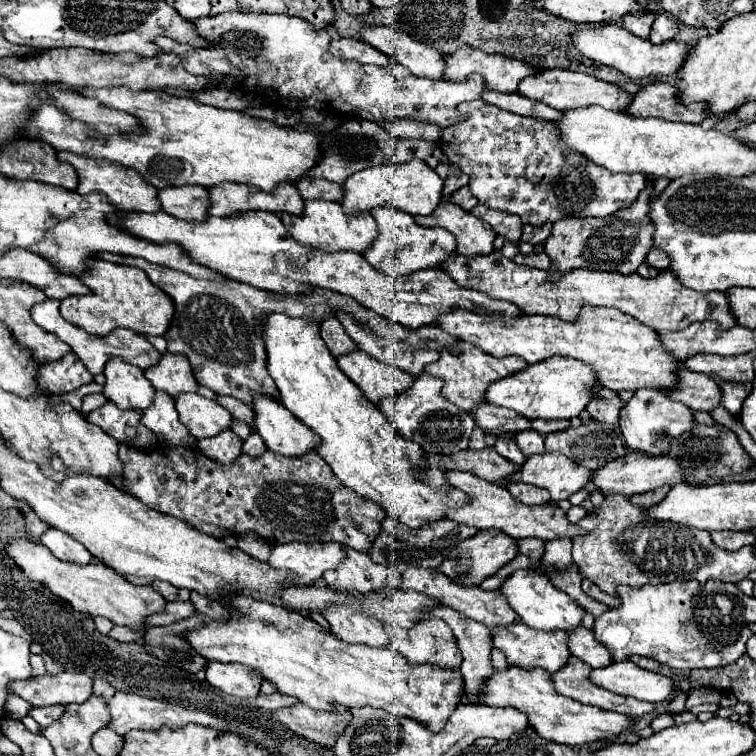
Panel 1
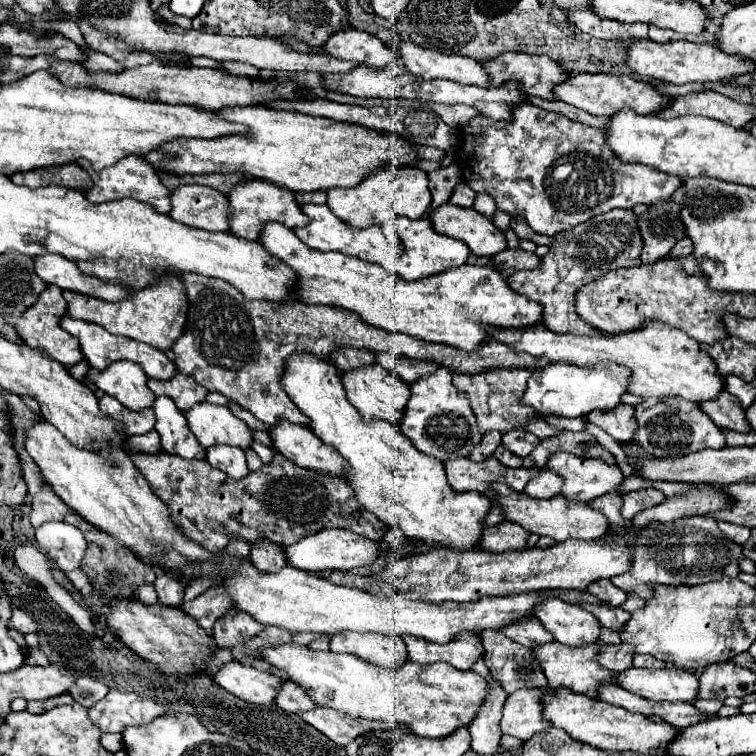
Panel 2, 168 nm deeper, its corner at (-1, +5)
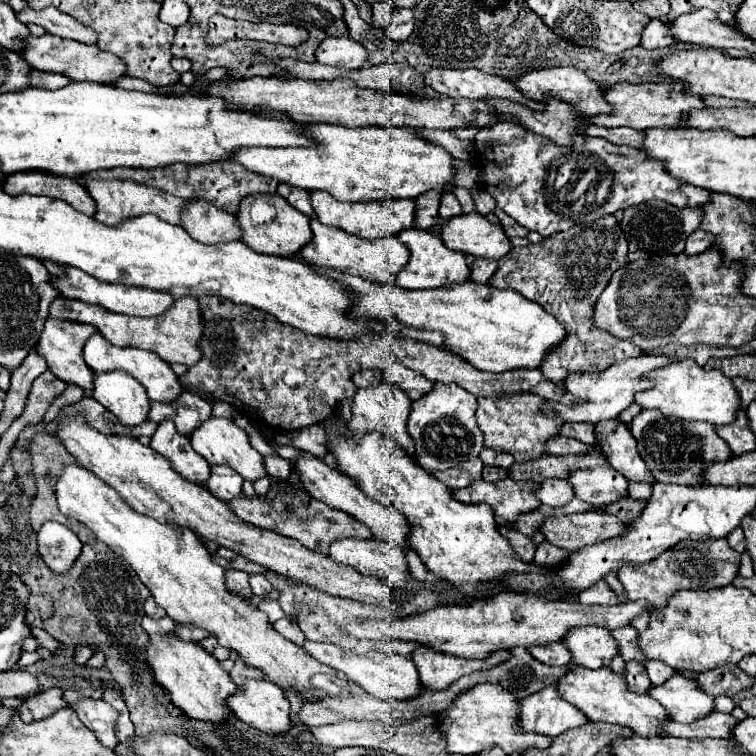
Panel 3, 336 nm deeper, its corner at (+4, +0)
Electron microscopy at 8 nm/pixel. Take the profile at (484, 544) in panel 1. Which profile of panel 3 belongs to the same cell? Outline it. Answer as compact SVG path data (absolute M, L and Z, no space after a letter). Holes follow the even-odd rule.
M498 527L498 531L500 531L500 535L502 535L502 537L506 537L506 539L508 539L510 547L514 549L514 553L516 553L522 561L530 563L530 561L534 559L536 545L532 543L532 539L530 539L530 537L522 535L522 533L520 533L520 531L516 531L514 527Z

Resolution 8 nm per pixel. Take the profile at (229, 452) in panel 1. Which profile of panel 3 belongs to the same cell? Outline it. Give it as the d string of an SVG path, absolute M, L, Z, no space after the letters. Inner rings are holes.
M212 465L210 467L210 479L206 487L212 491L218 499L234 499L242 493L242 475L238 475L228 465Z

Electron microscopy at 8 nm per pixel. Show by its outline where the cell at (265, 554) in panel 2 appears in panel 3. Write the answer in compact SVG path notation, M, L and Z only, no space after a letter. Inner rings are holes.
M264 573L250 575L250 587L252 587L254 595L264 595L264 593L272 591L272 583L264 577Z

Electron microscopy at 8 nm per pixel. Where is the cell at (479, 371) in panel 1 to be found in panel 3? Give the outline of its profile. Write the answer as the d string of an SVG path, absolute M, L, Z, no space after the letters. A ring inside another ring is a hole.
M520 393L520 395L502 395L498 399L488 399L482 397L478 399L478 409L476 409L476 421L478 427L484 435L484 445L490 449L498 449L498 451L508 451L516 457L518 463L528 461L528 459L536 459L538 455L544 455L544 441L554 437L558 433L558 427L562 425L560 419L546 419L544 415L540 415L542 409L542 399L538 399L538 395L534 393Z

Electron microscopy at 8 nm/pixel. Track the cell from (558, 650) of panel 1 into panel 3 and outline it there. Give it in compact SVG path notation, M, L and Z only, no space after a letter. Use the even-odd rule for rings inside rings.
M572 665L558 681L554 683L560 697L584 711L588 721L602 721L602 723L618 723L630 727L634 733L646 737L646 735L660 735L660 723L668 721L664 707L660 707L648 693L632 693L626 687L626 681L622 675L614 673L610 667L600 669L588 669L580 665Z

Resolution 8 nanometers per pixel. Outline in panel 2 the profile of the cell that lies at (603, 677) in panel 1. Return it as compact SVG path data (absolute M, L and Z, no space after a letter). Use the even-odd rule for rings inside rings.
M629 668L617 674L621 688L655 702L693 702L699 692L699 680L683 668Z

